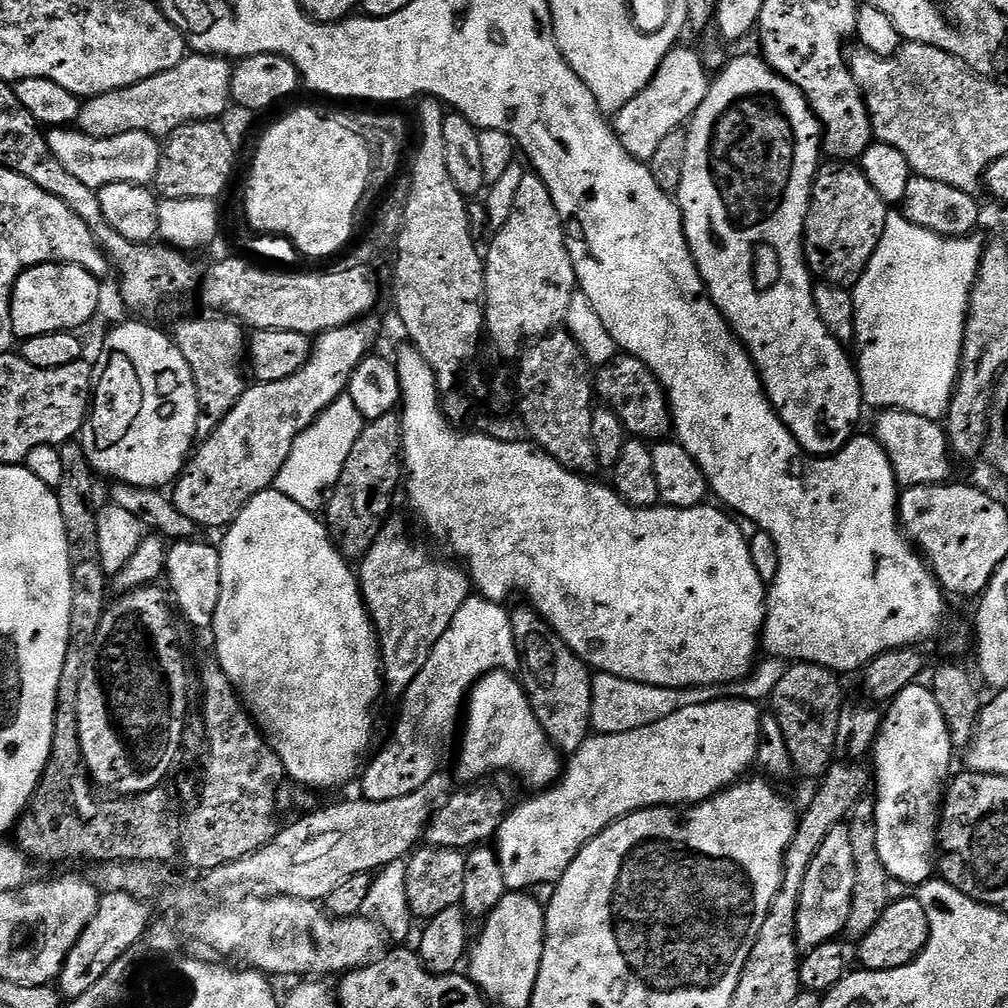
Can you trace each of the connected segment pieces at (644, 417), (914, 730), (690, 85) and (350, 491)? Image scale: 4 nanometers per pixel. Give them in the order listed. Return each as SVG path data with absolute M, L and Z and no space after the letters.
M627 354L616 357L597 371L594 376L594 388L605 405L624 424L624 431L645 442L660 442L673 431L672 409L668 407L668 394L660 384L660 379L638 358Z
M917 682L906 686L906 690L902 690L902 694L898 694L895 700L887 705L888 712L886 708L874 749L878 854L882 857L882 866L886 866L888 875L893 881L901 880L902 883L913 884L913 886L924 884L934 876L934 865L938 860L938 829L942 797L946 792L946 781L953 771L951 768L952 755L954 755L946 718L942 718L942 710L938 710L938 702L934 698L931 687L924 685L923 688L922 685L923 683Z
M673 47L667 52L664 61L656 66L654 78L641 88L637 96L615 113L614 127L624 149L635 160L651 162L654 150L666 138L666 134L679 132L691 121L693 114L702 106L710 83L710 72L704 66L704 57L692 48Z
M399 411L386 414L377 420L367 421L361 436L350 450L350 456L346 459L346 464L342 468L341 477L337 484L330 491L326 500L326 527L329 536L332 538L336 549L344 555L344 559L349 562L359 562L364 559L374 542L380 536L384 525L388 523L393 515L392 503L396 500L396 491L402 488L402 422Z

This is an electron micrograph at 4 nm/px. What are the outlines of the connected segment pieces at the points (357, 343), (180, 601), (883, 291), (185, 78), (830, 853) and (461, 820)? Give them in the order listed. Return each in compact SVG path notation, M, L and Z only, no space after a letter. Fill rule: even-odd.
M372 318L321 332L315 337L306 366L298 374L290 374L282 382L256 382L253 388L245 387L234 410L226 414L214 431L207 433L208 441L191 453L171 489L172 505L201 529L227 529L250 498L273 487L298 436L347 393L354 370L373 351L375 340L376 324Z
M200 538L177 540L168 549L164 571L166 581L168 580L167 591L179 615L184 615L196 628L211 629L212 619L218 610L218 598L222 594L222 562L219 547L215 543L203 544Z
M889 211L878 250L874 250L852 292L856 311L854 360L858 365L864 403L869 409L909 412L931 420L947 417L960 375L968 297L980 268L981 251L982 244L976 238L939 236L922 226L914 226L899 211Z
M185 55L184 60L174 66L174 70L154 74L154 78L146 78L129 88L110 90L101 96L85 99L80 106L79 131L98 140L127 132L149 132L151 136L167 138L174 130L193 120L216 120L232 104L232 69L233 65L222 56Z
M843 823L826 834L818 854L814 854L814 862L810 862L810 870L806 870L806 882L802 882L802 898L796 915L797 945L807 950L837 939L850 918L850 898L854 898L854 845L847 823Z
M480 782L477 788L464 788L460 793L457 791L449 795L432 813L426 833L427 843L431 847L471 850L487 845L495 837L510 811L510 803L507 794L498 785L484 783L488 782Z

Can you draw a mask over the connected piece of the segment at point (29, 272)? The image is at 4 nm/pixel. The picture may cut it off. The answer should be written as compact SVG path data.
M39 264L27 268L12 288L12 325L21 341L38 334L80 330L100 304L101 281L77 264Z

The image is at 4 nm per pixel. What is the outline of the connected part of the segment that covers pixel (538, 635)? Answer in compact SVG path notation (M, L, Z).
M531 607L513 611L511 617L512 632L522 649L522 664L525 667L522 683L534 714L548 739L561 753L576 752L584 745L592 728L593 673L555 632L540 632L546 628L545 621Z

